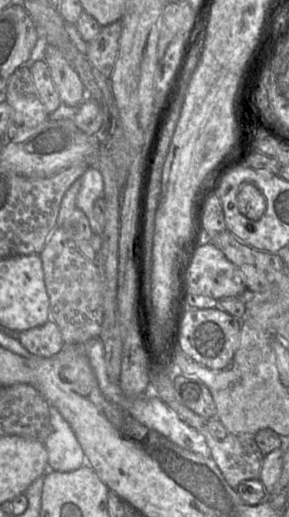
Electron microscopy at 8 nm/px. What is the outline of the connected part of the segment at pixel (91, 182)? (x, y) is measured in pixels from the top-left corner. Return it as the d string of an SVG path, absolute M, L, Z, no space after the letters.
M90 166L79 178L81 187L76 197L76 206L87 216L94 235L101 235L93 214L94 202L103 197L103 178L96 166Z

